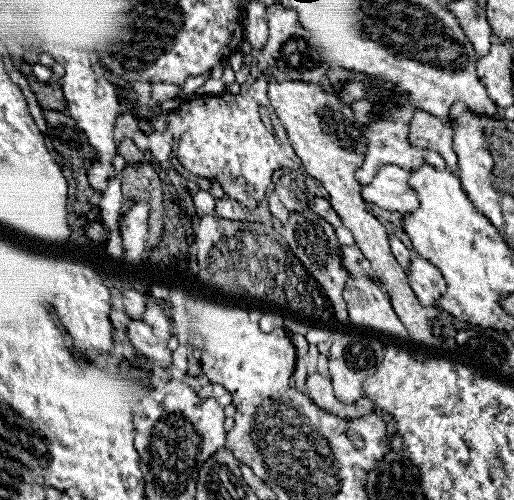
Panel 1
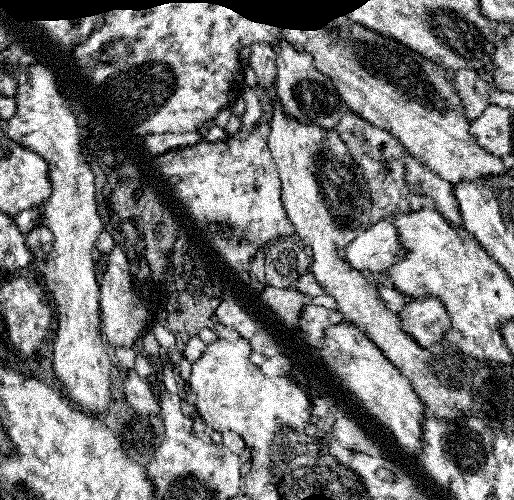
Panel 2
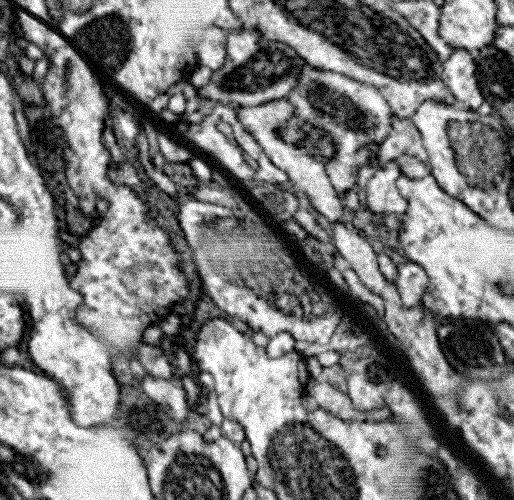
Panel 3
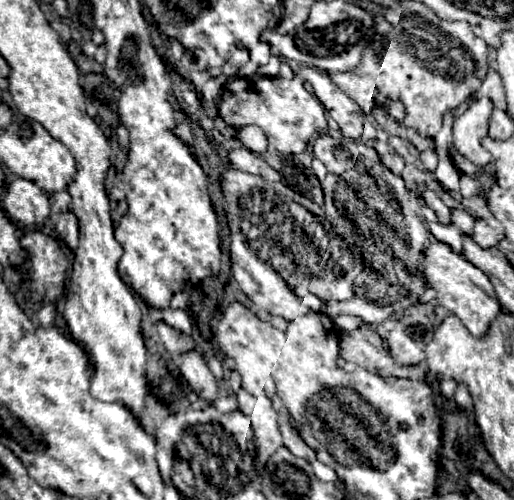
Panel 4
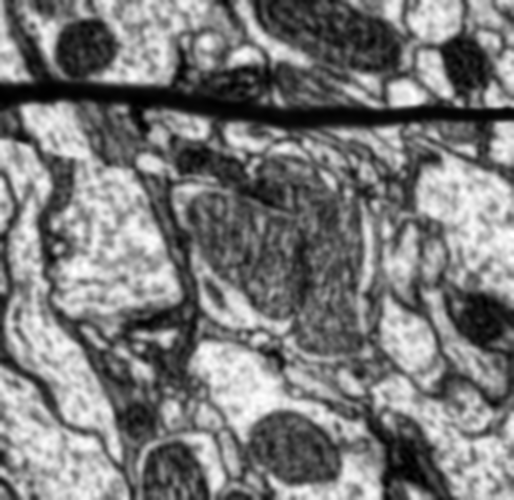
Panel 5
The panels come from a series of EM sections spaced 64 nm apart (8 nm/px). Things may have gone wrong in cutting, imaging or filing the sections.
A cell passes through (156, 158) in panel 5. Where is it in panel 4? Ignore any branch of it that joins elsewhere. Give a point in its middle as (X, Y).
(245, 161)

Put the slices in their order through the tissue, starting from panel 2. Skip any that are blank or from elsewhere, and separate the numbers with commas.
2, 1, 3, 4, 5

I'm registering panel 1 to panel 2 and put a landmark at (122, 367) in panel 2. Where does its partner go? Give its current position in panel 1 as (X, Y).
(124, 300)

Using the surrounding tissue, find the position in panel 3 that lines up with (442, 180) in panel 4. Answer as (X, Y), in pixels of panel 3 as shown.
(367, 232)

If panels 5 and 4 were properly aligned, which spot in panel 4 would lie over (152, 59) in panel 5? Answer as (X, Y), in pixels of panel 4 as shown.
(253, 2)

